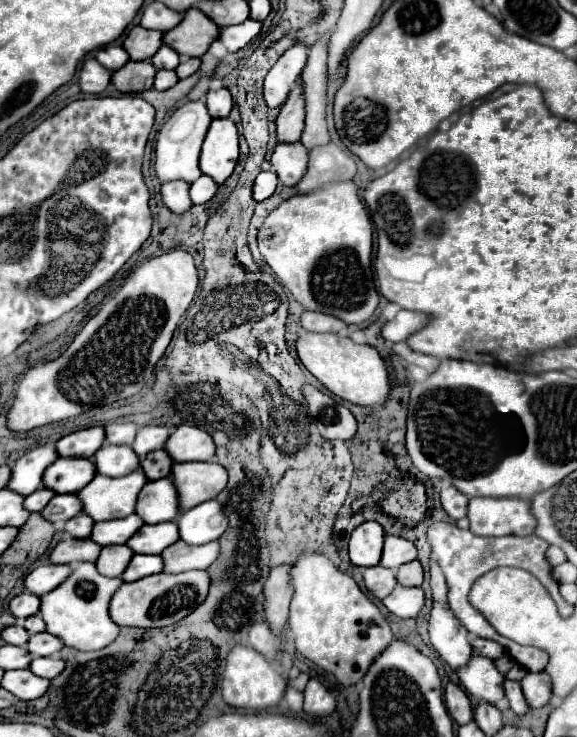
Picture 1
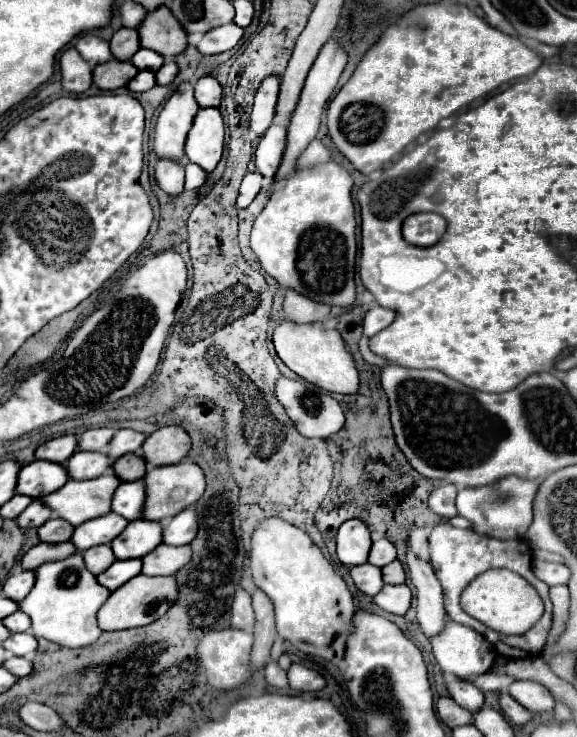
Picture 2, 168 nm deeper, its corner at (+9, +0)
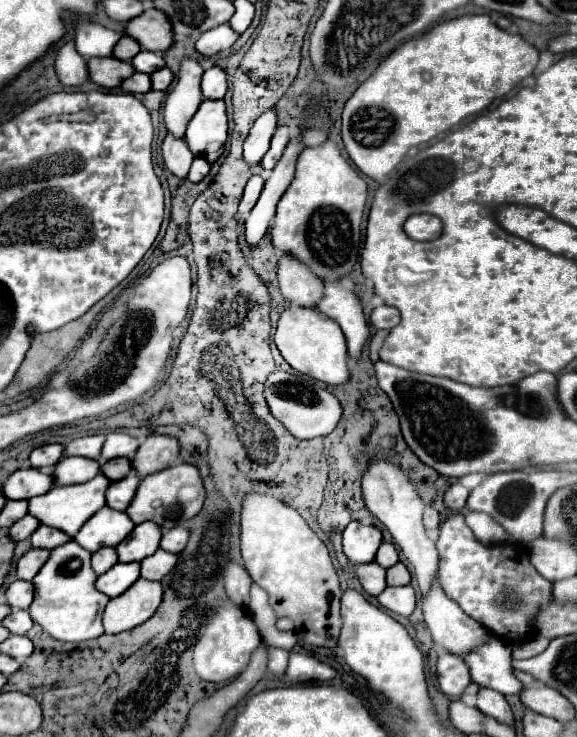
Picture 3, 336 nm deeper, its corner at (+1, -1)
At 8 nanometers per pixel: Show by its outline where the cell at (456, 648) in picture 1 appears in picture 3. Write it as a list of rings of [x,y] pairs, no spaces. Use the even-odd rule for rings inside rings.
[[[376,460],[368,466],[368,472],[362,478],[362,494],[368,510],[390,530],[396,544],[402,546],[404,556],[414,566],[418,586],[422,590],[422,596],[426,596],[434,582],[438,582],[438,550],[434,542],[426,536],[426,530],[422,526],[422,510],[424,504],[414,488],[414,484],[392,464],[384,460]]]

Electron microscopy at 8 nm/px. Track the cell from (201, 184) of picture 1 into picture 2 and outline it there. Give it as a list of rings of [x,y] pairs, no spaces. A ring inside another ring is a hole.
[[[188,163],[186,165],[186,189],[198,189],[202,183],[206,181],[206,171],[196,165],[196,163]]]

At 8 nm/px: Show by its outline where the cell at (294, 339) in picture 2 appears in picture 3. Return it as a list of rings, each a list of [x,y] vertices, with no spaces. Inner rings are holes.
[[[288,308],[288,310],[284,310],[278,320],[274,342],[280,350],[280,354],[284,356],[284,360],[294,370],[298,370],[314,380],[326,382],[330,386],[346,384],[350,380],[344,334],[332,318],[324,316],[324,312],[318,312],[316,308]]]

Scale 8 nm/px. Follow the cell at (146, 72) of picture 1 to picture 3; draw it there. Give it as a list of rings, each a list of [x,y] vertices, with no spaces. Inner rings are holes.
[[[108,56],[108,58],[90,58],[88,72],[90,72],[90,80],[94,80],[94,84],[98,84],[102,88],[118,88],[136,70],[132,68],[130,62],[122,62],[114,56]]]

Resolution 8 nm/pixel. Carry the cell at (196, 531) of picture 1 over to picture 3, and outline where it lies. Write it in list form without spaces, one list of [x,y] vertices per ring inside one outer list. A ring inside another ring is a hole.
[[[176,526],[172,530],[164,530],[160,548],[168,550],[168,552],[182,552],[184,546],[188,544],[188,536],[190,536],[190,532],[186,526]]]

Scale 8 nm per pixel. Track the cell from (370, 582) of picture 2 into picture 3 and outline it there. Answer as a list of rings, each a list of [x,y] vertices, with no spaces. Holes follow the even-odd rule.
[[[376,562],[360,564],[356,568],[356,576],[370,596],[378,596],[386,588],[386,570],[380,568],[380,564]]]

